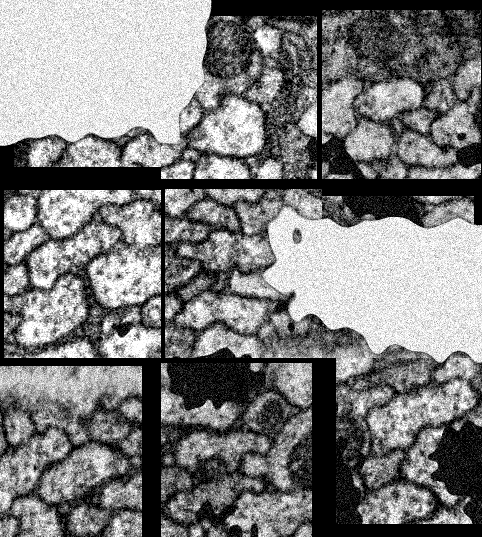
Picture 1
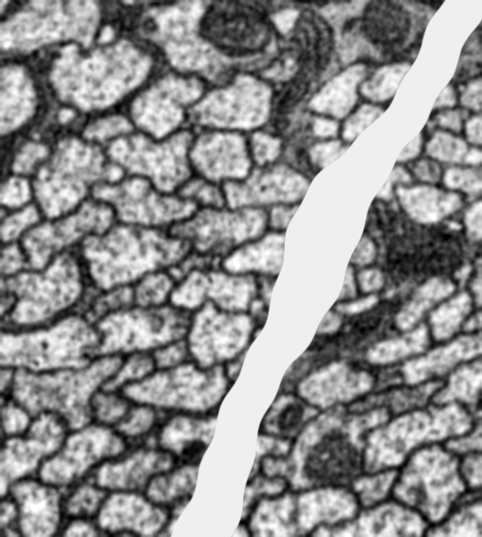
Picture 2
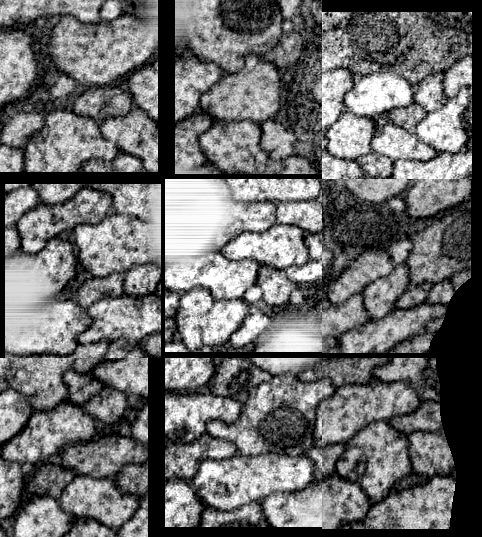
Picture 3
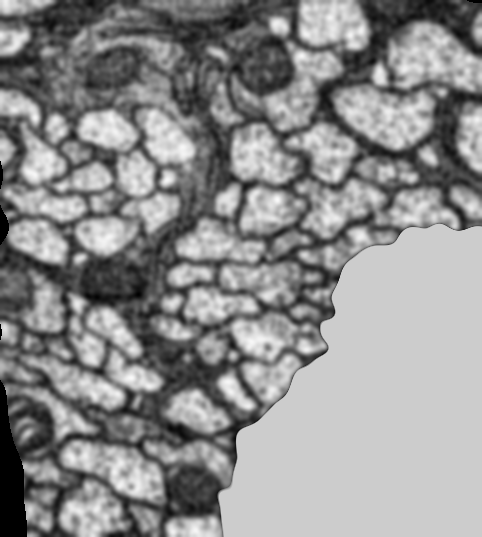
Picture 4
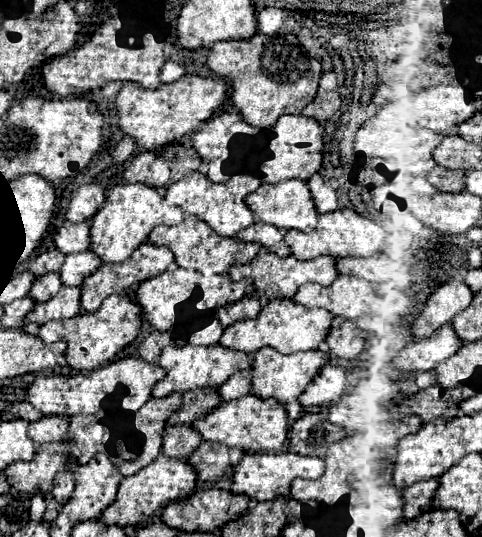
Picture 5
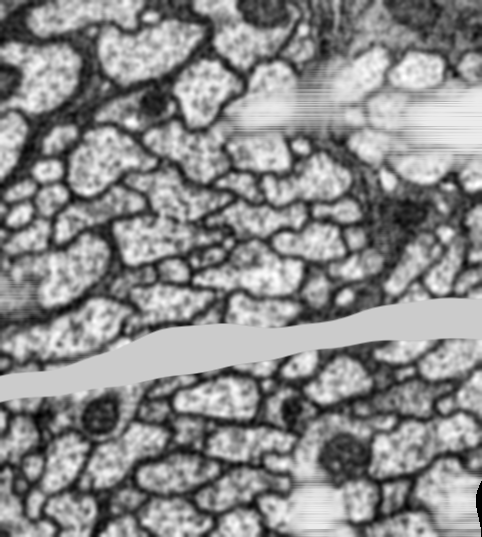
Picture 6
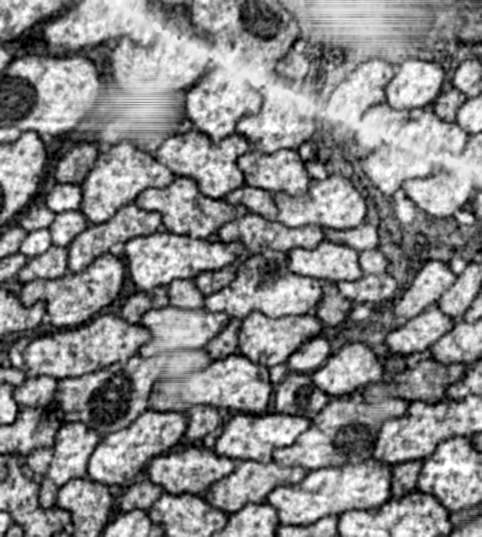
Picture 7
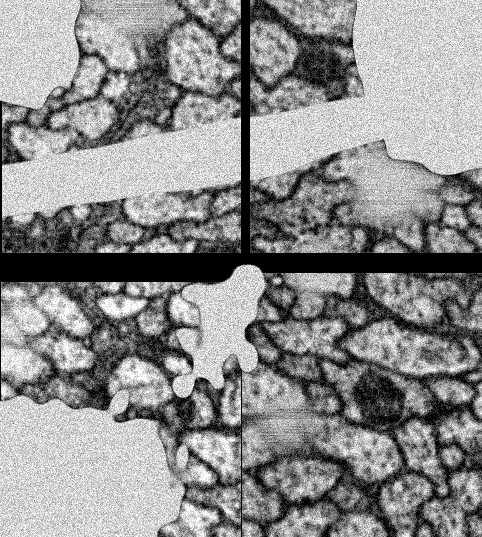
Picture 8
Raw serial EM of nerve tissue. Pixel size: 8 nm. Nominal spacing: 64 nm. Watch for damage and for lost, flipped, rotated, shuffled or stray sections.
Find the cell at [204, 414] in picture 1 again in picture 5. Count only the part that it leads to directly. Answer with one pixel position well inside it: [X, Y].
[253, 425]

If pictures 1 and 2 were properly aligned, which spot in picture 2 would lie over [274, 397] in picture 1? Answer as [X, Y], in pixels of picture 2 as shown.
[290, 402]

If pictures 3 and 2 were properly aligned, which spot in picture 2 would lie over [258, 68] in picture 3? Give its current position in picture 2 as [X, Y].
[255, 84]

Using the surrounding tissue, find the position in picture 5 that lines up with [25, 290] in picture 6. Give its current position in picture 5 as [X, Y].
[57, 349]

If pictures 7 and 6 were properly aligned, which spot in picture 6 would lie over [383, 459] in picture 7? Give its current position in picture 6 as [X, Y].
[378, 475]

